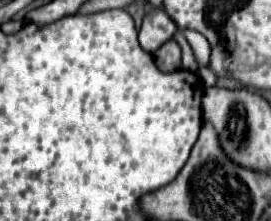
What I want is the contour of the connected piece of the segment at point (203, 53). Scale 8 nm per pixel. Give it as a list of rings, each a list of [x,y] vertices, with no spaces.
[[[185,30],[185,38],[189,40],[193,52],[195,52],[195,60],[197,60],[197,66],[205,68],[209,66],[209,56],[211,56],[211,48],[209,48],[209,42],[203,34],[199,32],[193,32],[193,30]]]

